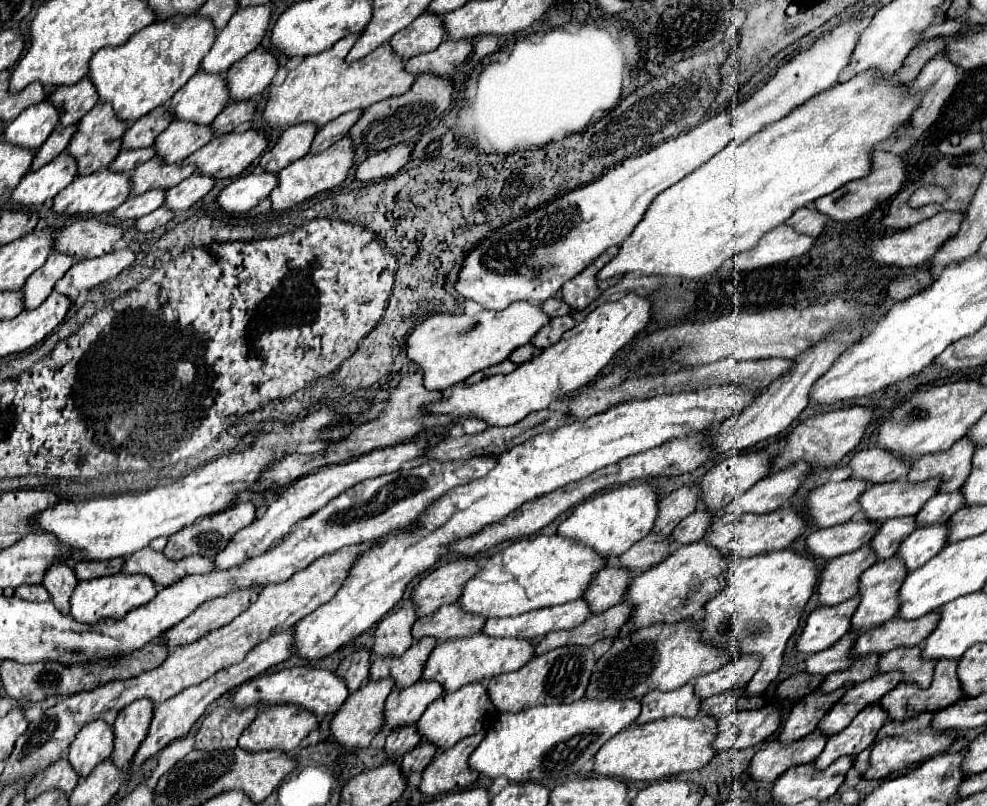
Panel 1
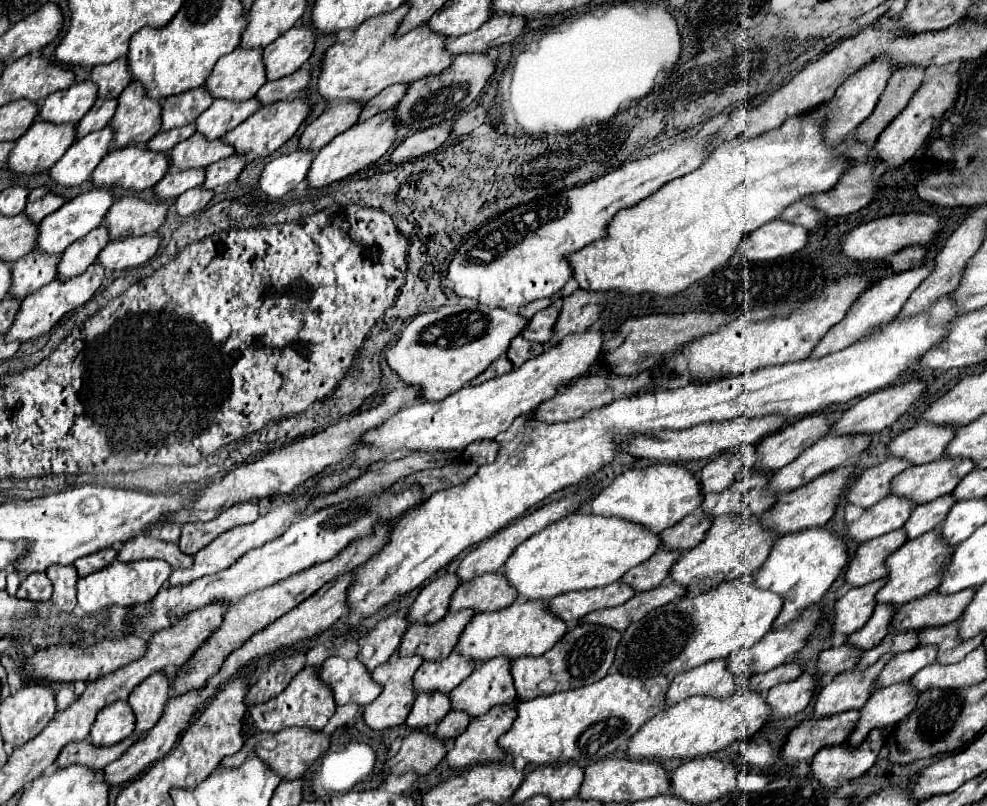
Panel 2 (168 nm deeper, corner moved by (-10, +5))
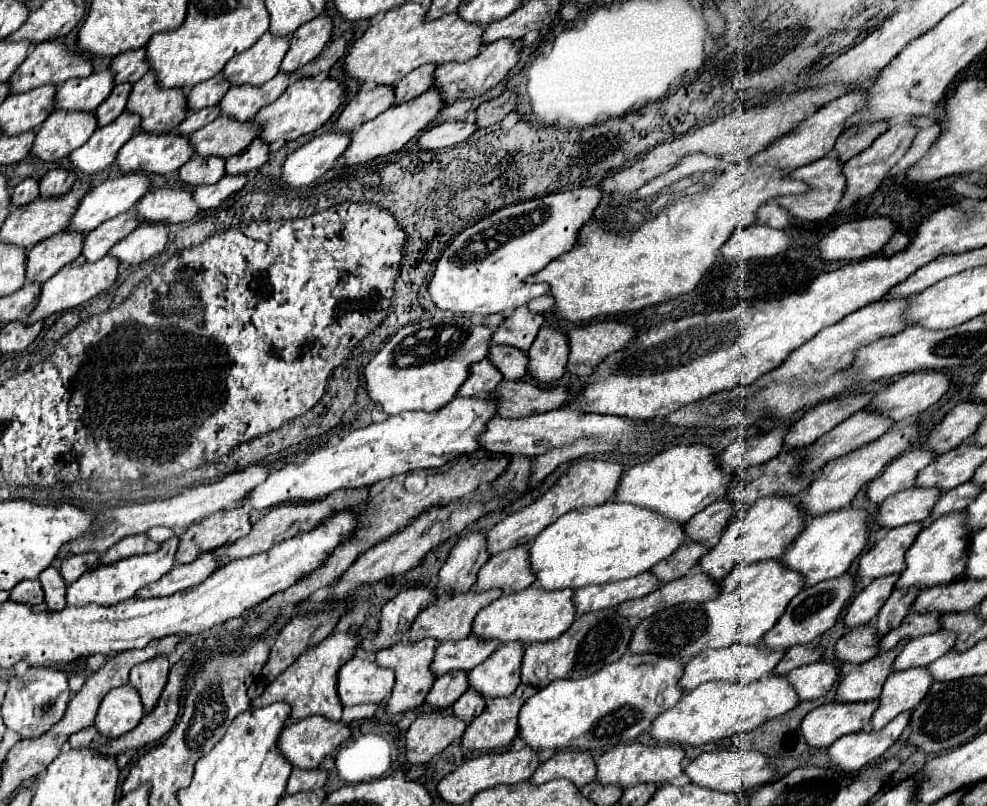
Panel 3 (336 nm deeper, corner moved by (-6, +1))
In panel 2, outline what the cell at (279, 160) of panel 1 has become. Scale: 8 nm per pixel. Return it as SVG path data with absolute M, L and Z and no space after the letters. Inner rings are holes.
M333 104L327 108L317 120L313 120L299 138L299 148L317 152L321 150L331 138L345 132L355 124L355 116L359 116L361 104Z

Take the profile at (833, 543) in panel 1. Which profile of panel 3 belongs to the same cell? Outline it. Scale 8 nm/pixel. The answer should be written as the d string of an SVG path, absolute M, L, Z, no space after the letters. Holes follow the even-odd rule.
M917 486L893 494L881 504L877 520L885 528L897 528L909 522L923 522L931 514L933 504L939 500L941 494L943 492L939 488L917 488Z

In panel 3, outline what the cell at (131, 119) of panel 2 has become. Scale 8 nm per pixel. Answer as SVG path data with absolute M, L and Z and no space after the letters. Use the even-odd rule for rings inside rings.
M149 70L139 82L135 82L127 110L141 116L143 132L157 134L173 132L189 112L183 88L161 88L153 70Z

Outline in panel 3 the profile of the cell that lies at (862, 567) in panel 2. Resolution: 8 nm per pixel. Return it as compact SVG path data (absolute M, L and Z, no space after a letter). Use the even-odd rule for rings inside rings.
M911 522L887 530L887 536L879 540L867 554L861 556L859 576L861 578L881 578L889 574L899 574L905 568L905 552L911 548L919 536L923 524Z

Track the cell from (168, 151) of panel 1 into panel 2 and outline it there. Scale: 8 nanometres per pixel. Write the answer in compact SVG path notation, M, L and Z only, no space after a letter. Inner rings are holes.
M255 98L245 100L245 102L213 100L213 104L197 118L195 132L203 134L207 140L217 140L225 132L233 130L237 124L247 120L257 110L259 110L259 102Z

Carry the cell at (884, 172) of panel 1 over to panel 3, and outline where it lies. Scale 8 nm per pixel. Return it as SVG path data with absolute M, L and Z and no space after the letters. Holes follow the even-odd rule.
M825 156L821 160L815 160L815 162L807 164L807 166L795 168L795 170L789 172L789 178L803 180L803 182L807 182L811 186L805 194L779 196L779 198L775 198L777 204L781 208L785 208L791 216L801 218L801 220L809 220L809 222L817 222L817 220L829 218L837 210L837 204L839 204L841 194L843 194L843 188L845 188L845 178L841 176L841 162L835 156Z

